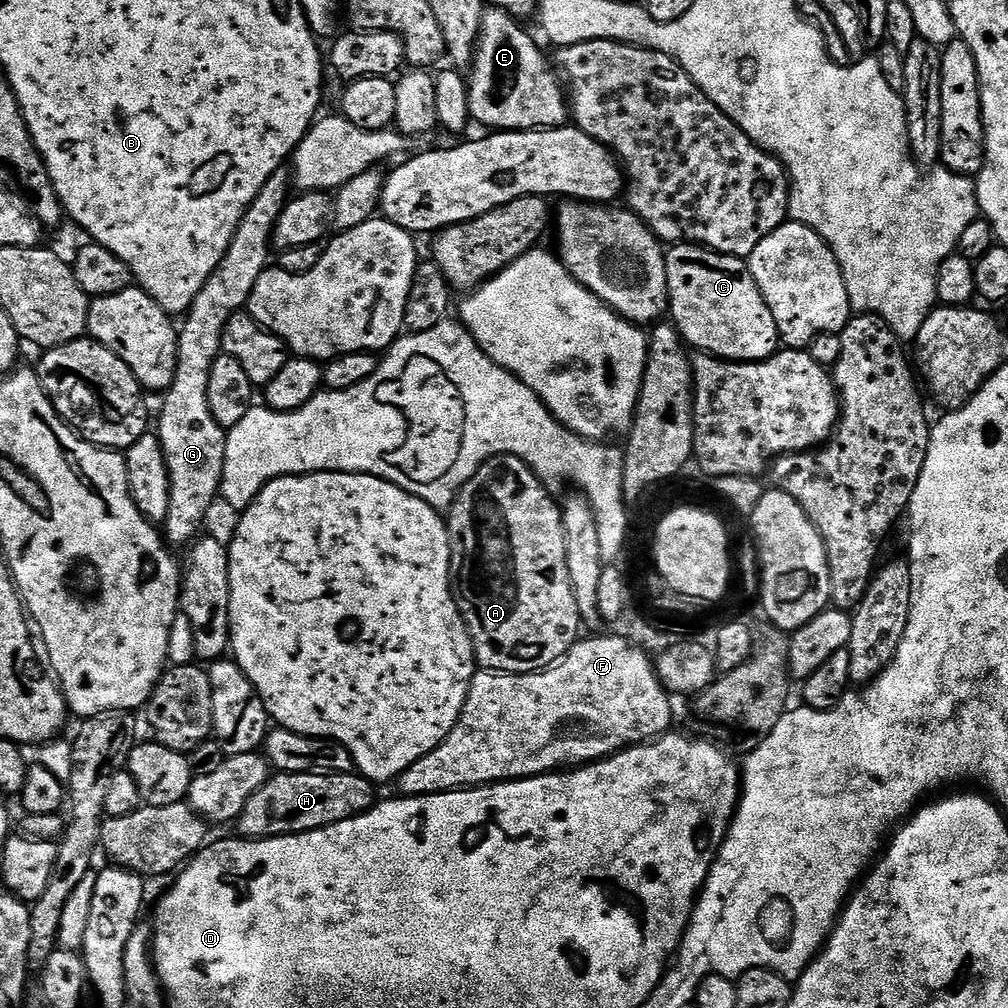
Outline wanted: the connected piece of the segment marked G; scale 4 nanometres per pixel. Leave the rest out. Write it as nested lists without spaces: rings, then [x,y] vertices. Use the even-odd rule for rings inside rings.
[[[282,166],[274,174],[270,174],[266,186],[258,190],[254,202],[250,202],[250,206],[242,214],[242,222],[238,222],[238,230],[234,230],[234,238],[222,262],[218,262],[214,274],[206,278],[206,286],[198,290],[194,302],[188,307],[183,317],[184,325],[181,323],[178,328],[178,362],[174,382],[168,387],[168,391],[163,393],[164,405],[160,408],[160,421],[157,424],[155,421],[154,424],[154,435],[160,439],[162,454],[166,460],[166,470],[170,476],[170,510],[162,525],[162,535],[165,541],[176,550],[180,550],[183,544],[191,545],[201,535],[200,527],[203,526],[204,519],[207,518],[208,511],[212,508],[212,503],[217,503],[220,495],[222,470],[226,458],[226,430],[218,422],[214,422],[214,414],[210,414],[210,402],[208,401],[210,366],[214,366],[214,362],[222,354],[220,343],[226,322],[234,313],[241,311],[247,305],[258,278],[262,278],[262,274],[270,267],[268,255],[271,254],[272,248],[274,249],[276,223],[290,199],[288,184],[290,188],[290,172],[287,167]]]

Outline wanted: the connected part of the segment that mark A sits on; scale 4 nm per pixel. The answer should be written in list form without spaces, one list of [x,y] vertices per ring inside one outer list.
[[[495,456],[478,469],[474,478],[466,482],[466,486],[462,486],[452,507],[447,509],[446,523],[452,547],[452,596],[456,599],[458,610],[468,628],[476,662],[481,669],[505,674],[539,672],[563,660],[564,655],[581,639],[582,625],[578,614],[578,602],[574,602],[574,586],[570,586],[570,570],[566,567],[566,534],[562,522],[562,508],[558,500],[551,495],[555,496],[548,485],[536,477],[536,473],[526,462],[522,462],[517,456]]]

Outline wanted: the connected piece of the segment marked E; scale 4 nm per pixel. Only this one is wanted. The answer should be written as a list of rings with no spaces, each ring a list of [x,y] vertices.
[[[485,7],[476,39],[476,55],[466,76],[472,120],[480,123],[484,130],[502,132],[563,128],[570,120],[565,85],[550,56],[532,41],[531,34],[520,28],[520,24],[521,21],[506,10]]]

